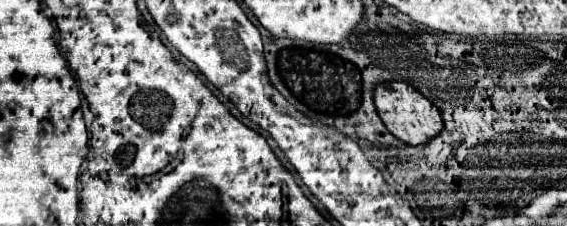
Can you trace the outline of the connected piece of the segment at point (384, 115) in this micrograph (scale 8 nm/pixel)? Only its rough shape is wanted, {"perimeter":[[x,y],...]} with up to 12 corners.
{"perimeter":[[380,83],[374,103],[386,129],[408,145],[442,133],[444,121],[406,83]]}

